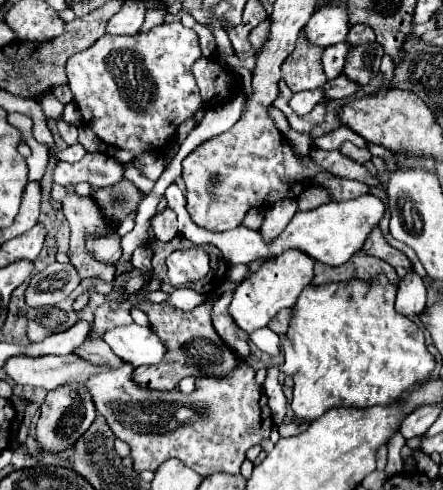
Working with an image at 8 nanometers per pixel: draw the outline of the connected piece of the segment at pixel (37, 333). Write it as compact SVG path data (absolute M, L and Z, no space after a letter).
M74 297L64 299L62 303L56 303L56 305L50 305L50 307L28 309L28 313L26 313L28 315L28 329L26 329L28 339L36 343L36 341L42 341L48 335L54 335L54 333L60 333L60 331L70 329L78 321L78 313L72 309L72 301L74 301Z

